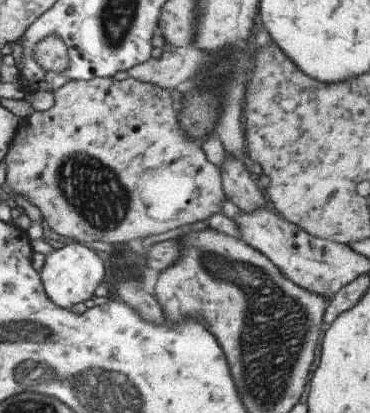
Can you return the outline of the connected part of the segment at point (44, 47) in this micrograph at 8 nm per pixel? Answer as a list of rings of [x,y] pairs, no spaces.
[[[47,34],[36,41],[31,53],[35,63],[45,71],[60,74],[67,69],[69,56],[66,45],[58,35]]]

